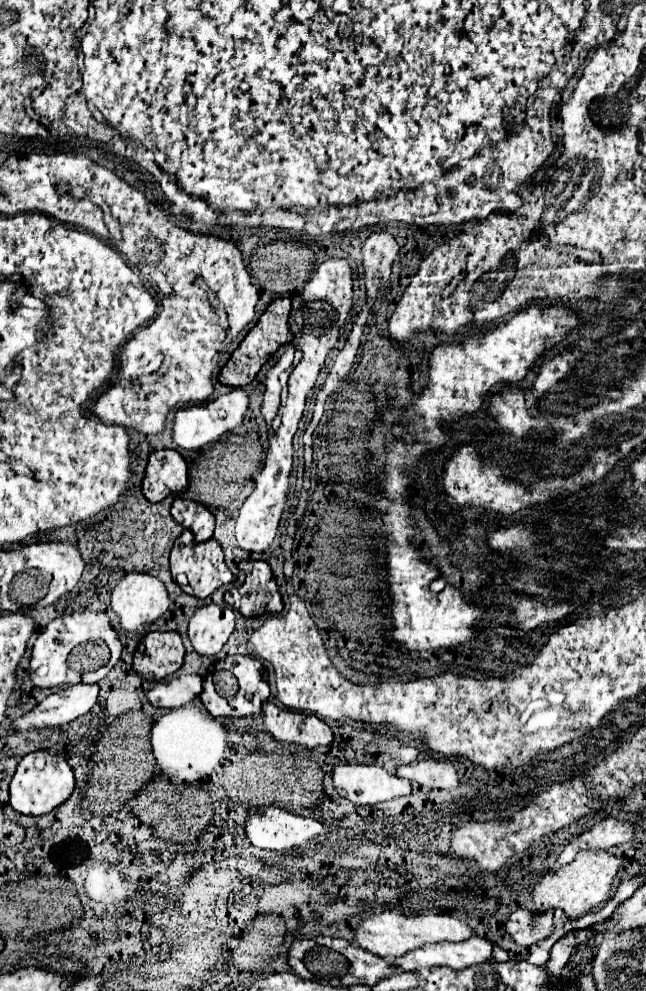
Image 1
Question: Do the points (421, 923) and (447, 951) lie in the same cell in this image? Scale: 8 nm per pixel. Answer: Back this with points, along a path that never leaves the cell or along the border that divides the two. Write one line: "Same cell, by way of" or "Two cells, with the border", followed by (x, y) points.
Two cells, with the border (393, 963), (396, 958), (405, 956), (405, 953), (412, 952), (413, 949), (418, 949), (425, 945), (441, 944), (442, 942), (463, 942), (475, 935)

